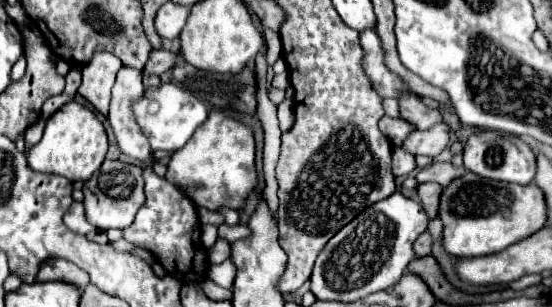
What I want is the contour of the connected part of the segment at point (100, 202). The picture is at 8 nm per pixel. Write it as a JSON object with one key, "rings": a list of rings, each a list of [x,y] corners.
{"rings":[[[105,160],[105,164],[99,168],[97,174],[91,176],[91,180],[85,182],[83,194],[85,194],[85,214],[87,220],[97,228],[97,230],[109,230],[109,228],[127,228],[137,210],[145,202],[143,194],[143,178],[141,178],[141,168],[125,162],[115,162],[115,160]]]}

